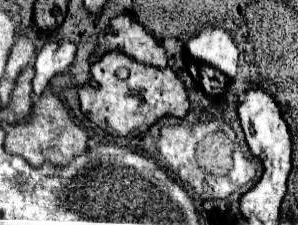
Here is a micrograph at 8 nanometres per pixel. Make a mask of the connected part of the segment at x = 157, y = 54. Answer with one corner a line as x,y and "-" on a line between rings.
116,16
112,20
106,34
100,38
94,60
110,50
122,52
140,64
150,64
162,70
166,68
164,48
138,22
130,20
128,16

